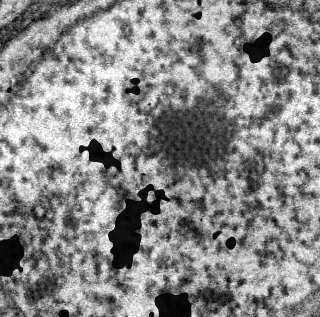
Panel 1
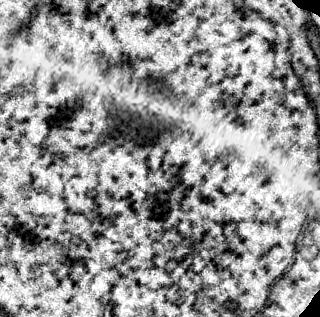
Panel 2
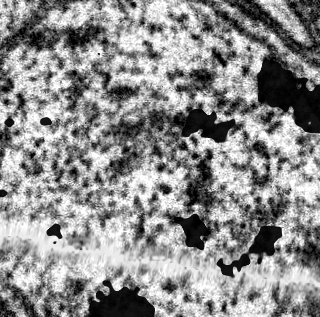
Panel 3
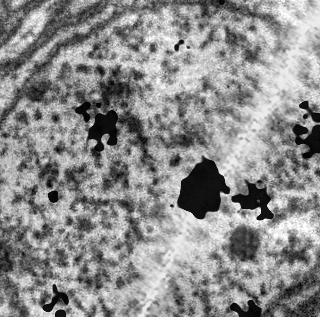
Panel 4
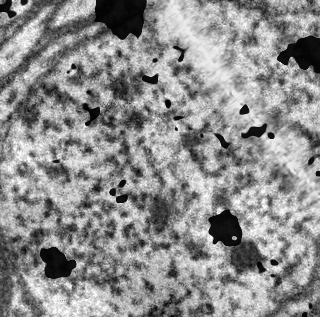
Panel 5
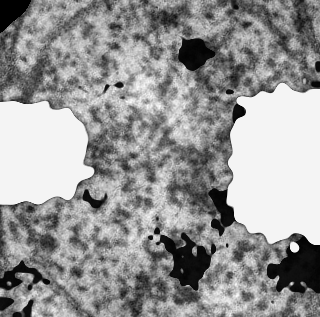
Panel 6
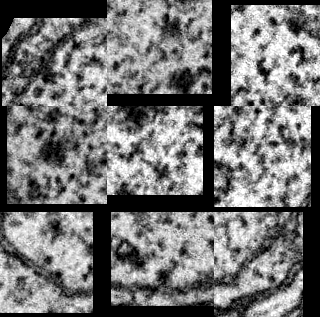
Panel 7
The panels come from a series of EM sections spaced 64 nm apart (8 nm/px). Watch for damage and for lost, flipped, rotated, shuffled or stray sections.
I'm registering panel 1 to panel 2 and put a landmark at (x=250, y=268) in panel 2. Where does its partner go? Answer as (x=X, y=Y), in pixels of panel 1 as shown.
(x=14, y=194)

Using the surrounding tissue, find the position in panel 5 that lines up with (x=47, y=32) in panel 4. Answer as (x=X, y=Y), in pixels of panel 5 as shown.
(x=56, y=31)

